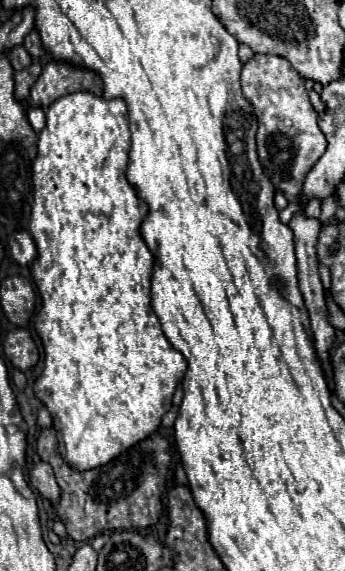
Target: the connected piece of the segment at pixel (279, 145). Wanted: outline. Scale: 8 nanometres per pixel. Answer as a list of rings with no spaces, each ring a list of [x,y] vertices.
[[[254,55],[242,69],[242,93],[258,119],[258,159],[266,177],[288,201],[298,201],[304,177],[326,151],[326,139],[318,127],[318,113],[308,99],[304,79],[284,57]]]

